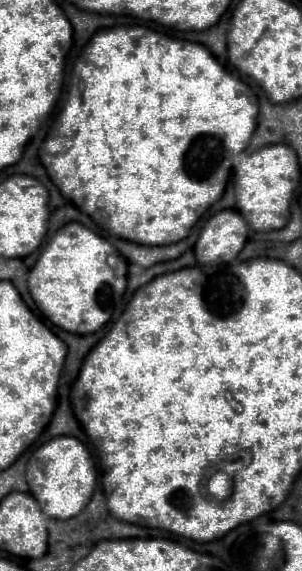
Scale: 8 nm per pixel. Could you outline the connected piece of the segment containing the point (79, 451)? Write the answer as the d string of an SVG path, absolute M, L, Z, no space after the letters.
M57 436L51 442L43 444L31 456L27 468L29 492L39 502L41 510L57 520L73 518L87 506L95 490L96 477L96 467L89 450L73 436Z

